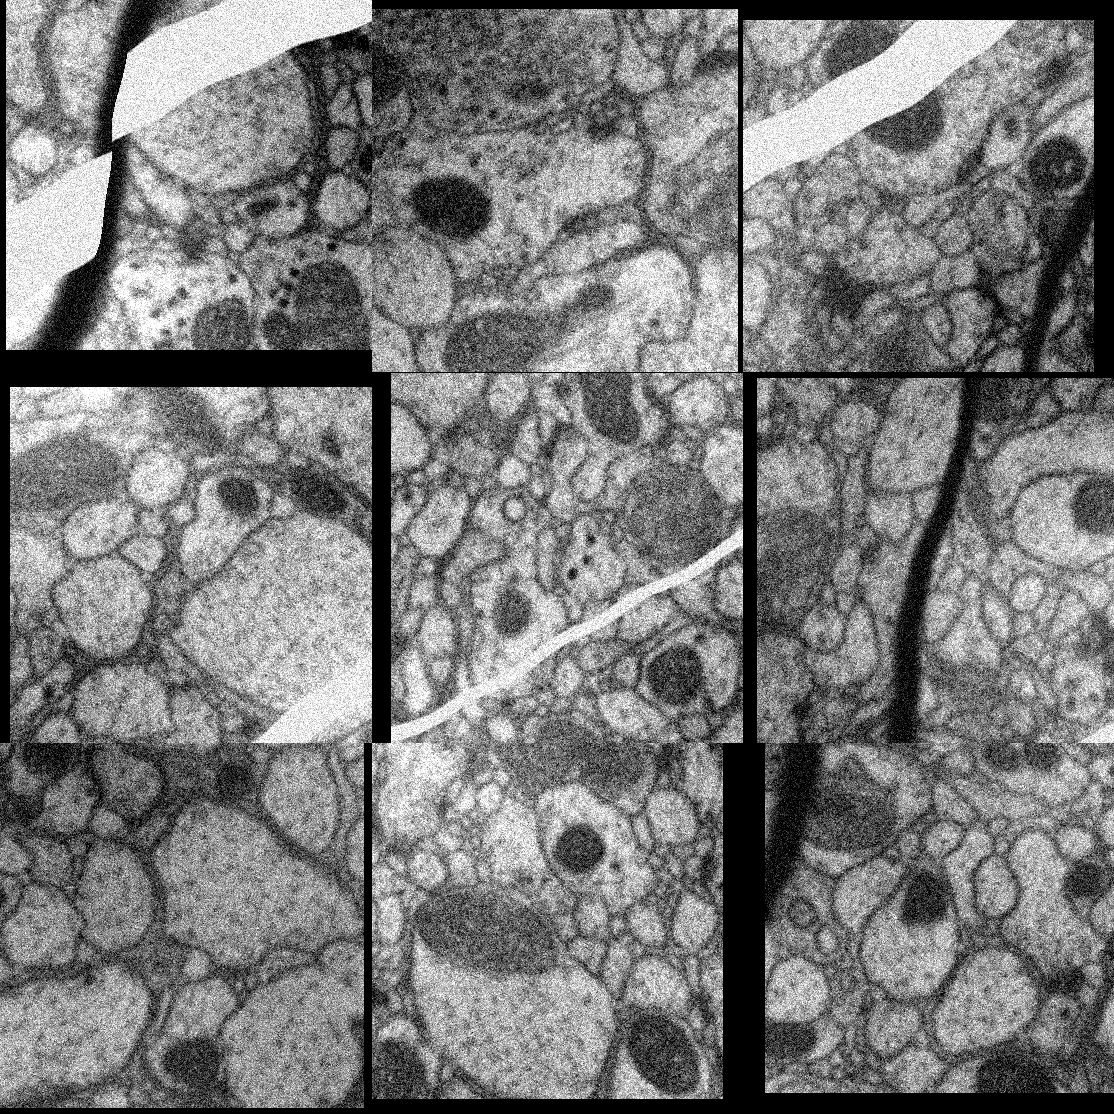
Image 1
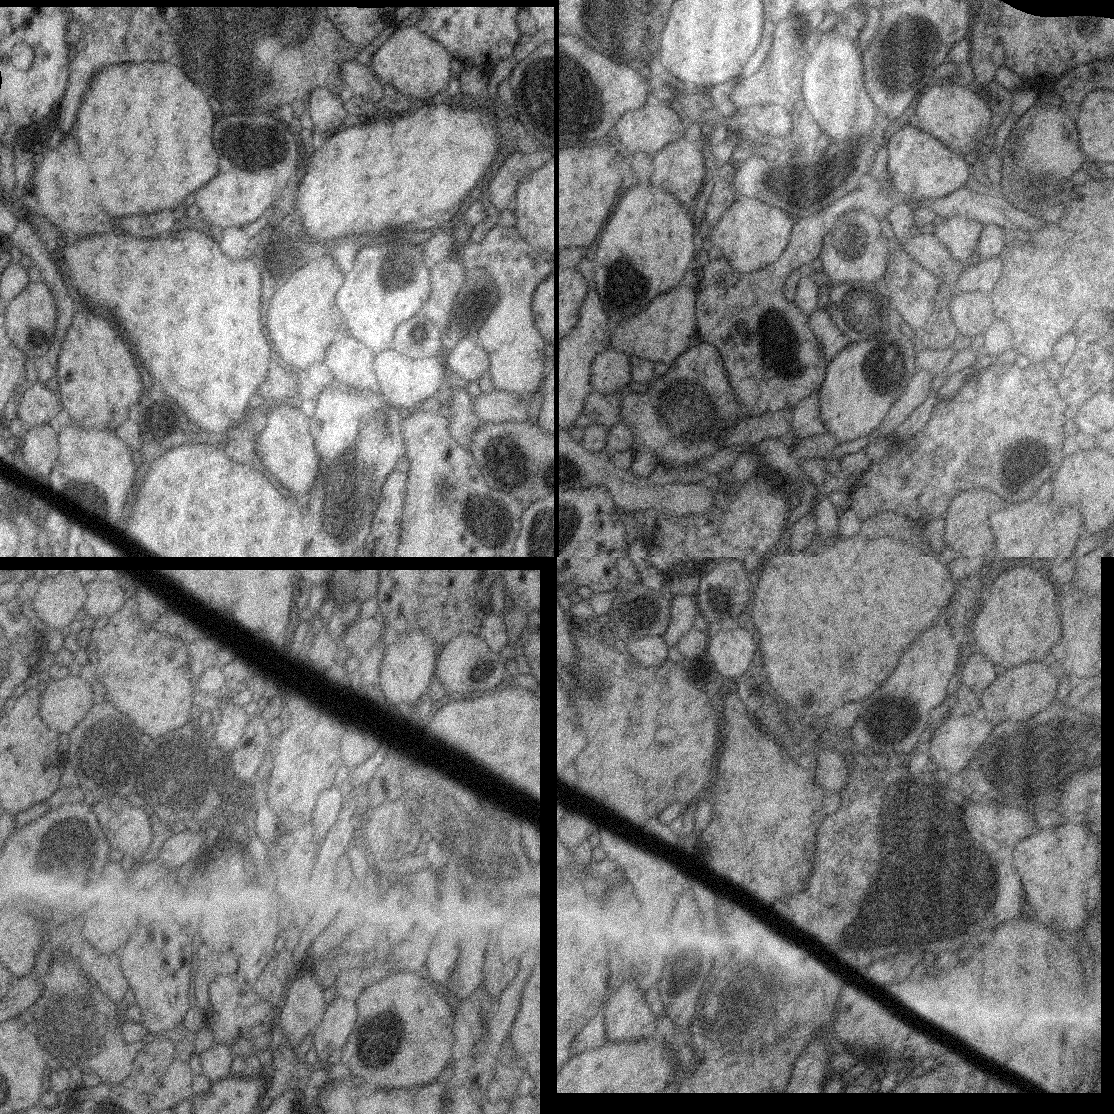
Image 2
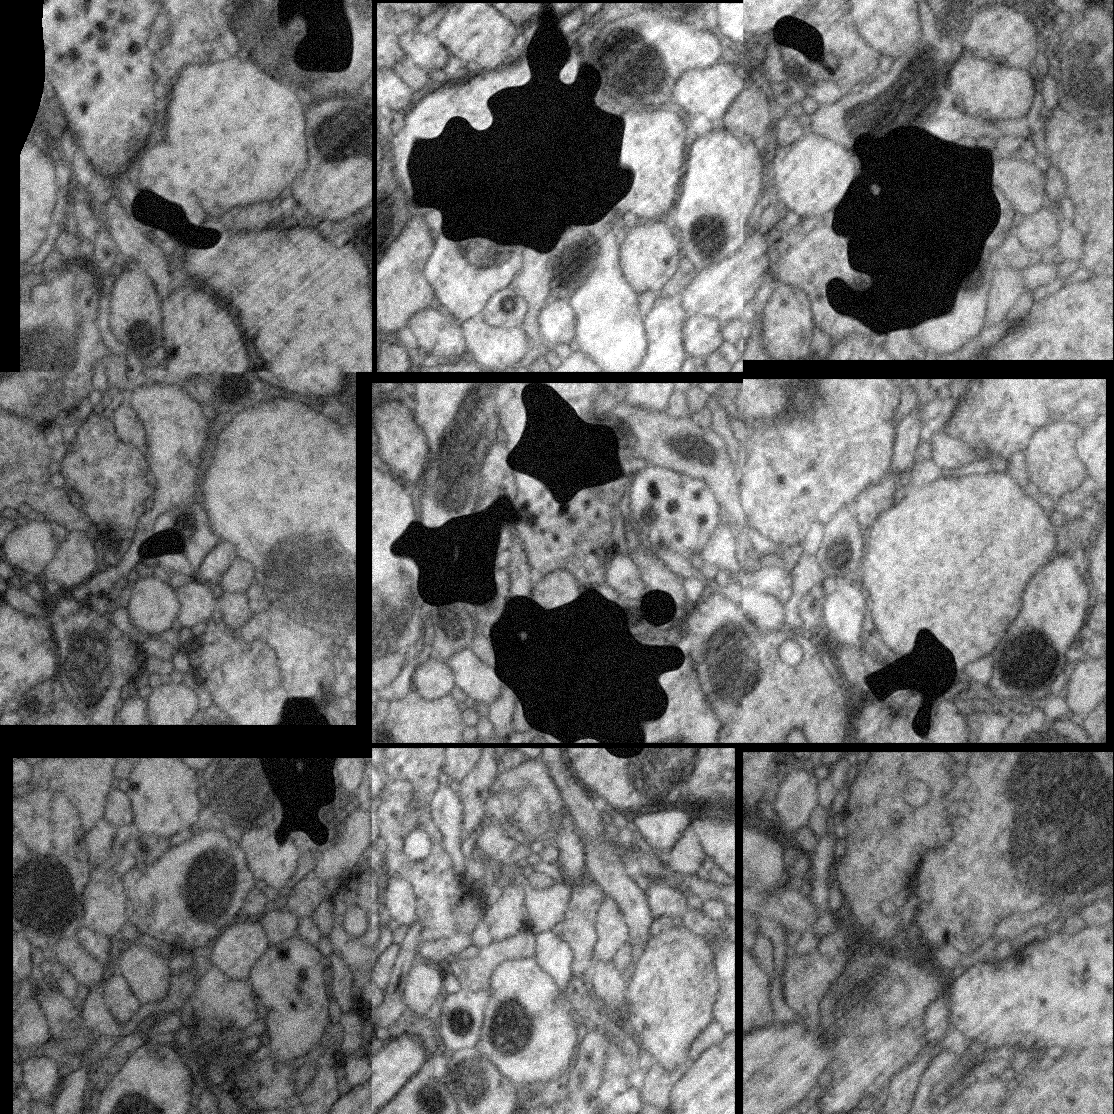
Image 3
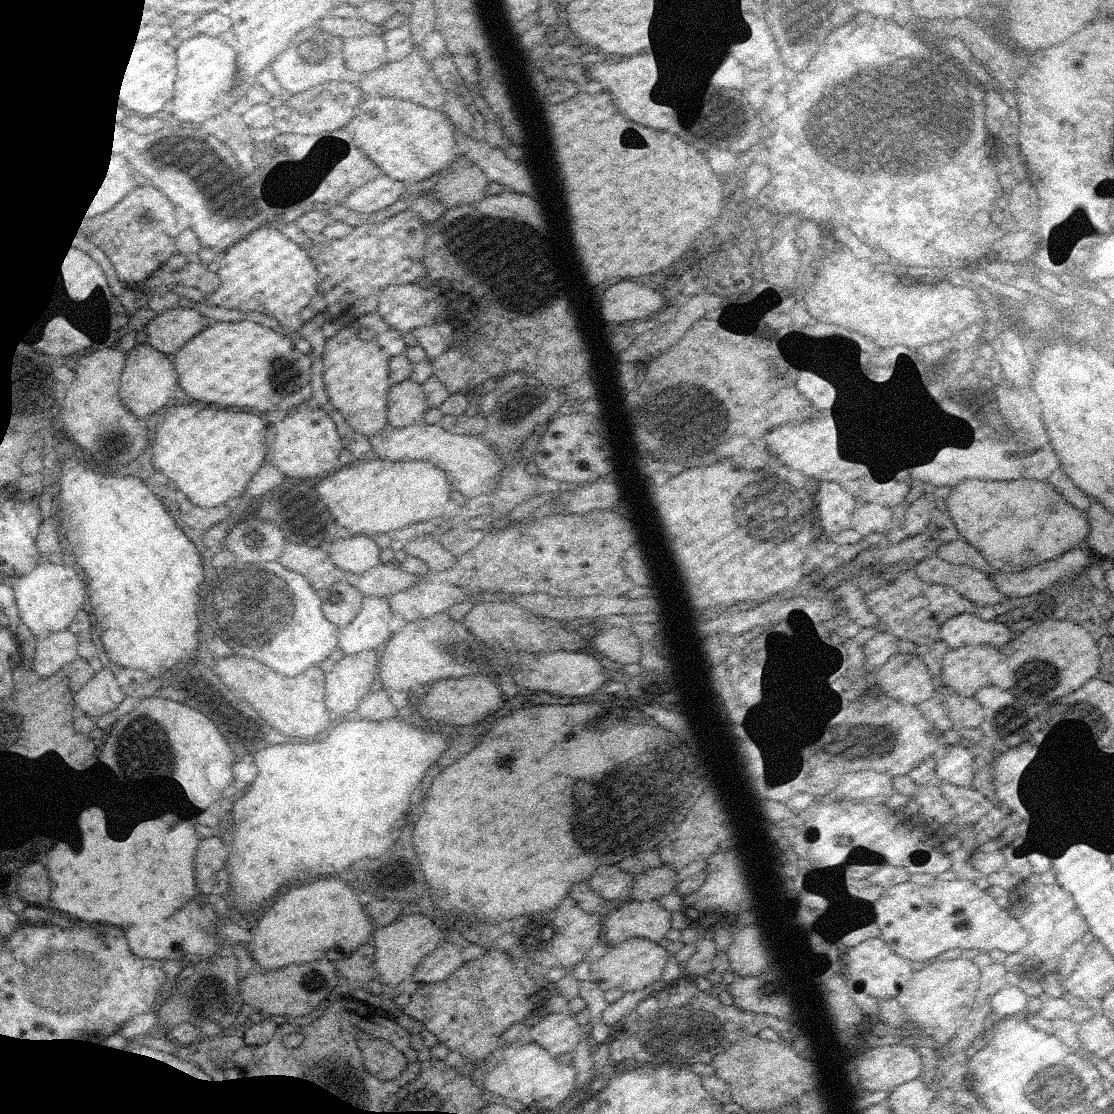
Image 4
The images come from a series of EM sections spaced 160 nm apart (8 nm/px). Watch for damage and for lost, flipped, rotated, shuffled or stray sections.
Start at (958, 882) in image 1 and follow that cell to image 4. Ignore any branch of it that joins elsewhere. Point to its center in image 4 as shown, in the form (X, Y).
(473, 469)

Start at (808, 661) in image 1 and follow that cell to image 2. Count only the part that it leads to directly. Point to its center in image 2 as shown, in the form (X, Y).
(658, 875)

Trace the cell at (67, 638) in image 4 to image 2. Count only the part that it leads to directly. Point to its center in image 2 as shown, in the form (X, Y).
(366, 85)

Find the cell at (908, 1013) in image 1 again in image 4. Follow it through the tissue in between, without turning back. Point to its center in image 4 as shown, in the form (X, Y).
(170, 331)

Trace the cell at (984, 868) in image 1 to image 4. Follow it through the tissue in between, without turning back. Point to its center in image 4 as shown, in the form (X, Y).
(307, 446)

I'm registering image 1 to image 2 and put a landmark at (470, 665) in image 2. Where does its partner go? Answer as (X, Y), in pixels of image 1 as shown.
(263, 212)

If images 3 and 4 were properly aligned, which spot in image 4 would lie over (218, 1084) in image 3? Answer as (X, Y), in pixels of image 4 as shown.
(1026, 1003)

